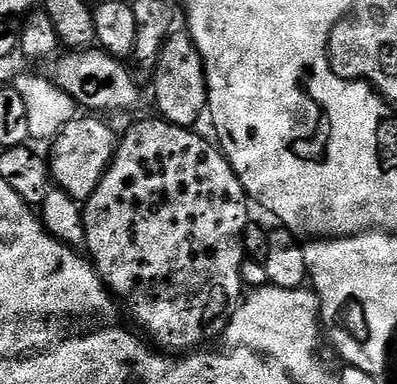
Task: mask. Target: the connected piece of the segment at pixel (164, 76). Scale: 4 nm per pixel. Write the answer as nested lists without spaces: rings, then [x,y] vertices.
[[[174,31],[169,34],[167,43],[163,43],[163,51],[159,55],[157,65],[151,74],[153,80],[153,101],[157,104],[160,120],[170,121],[184,129],[196,126],[200,117],[206,116],[209,108],[209,92],[205,82],[203,58],[199,55],[199,47],[189,38],[188,32]]]

